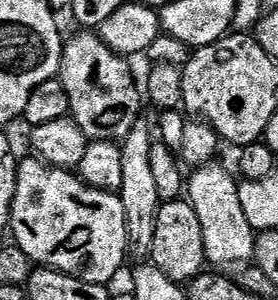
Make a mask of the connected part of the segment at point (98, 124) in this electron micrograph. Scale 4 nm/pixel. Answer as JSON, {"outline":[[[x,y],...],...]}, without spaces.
{"outline":[[[80,30],[77,33],[73,40],[65,43],[58,73],[68,95],[71,119],[87,134],[89,141],[122,142],[141,119],[142,92],[136,89],[136,80],[128,65],[131,63],[113,53],[95,31]]]}

